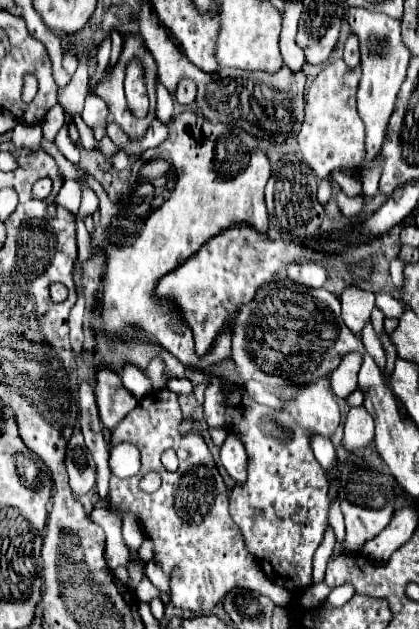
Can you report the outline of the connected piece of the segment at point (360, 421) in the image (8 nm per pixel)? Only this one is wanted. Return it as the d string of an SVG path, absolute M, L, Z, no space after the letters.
M364 406L350 408L346 424L344 424L344 450L358 450L360 446L368 446L374 440L374 420Z

